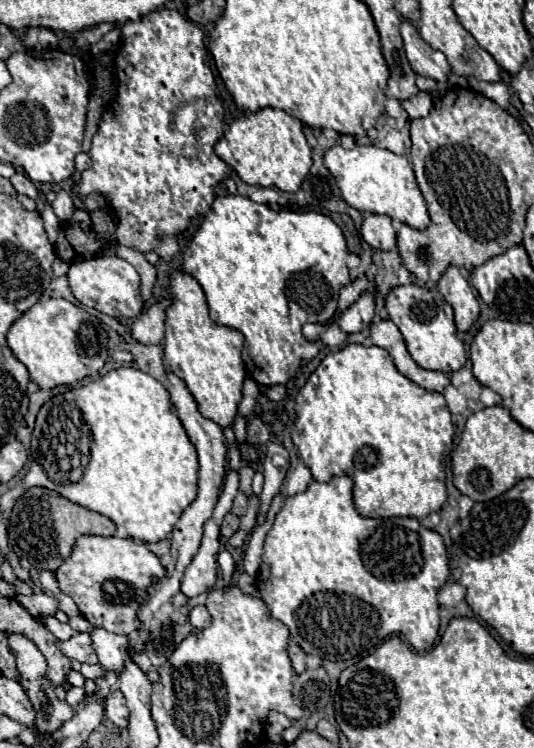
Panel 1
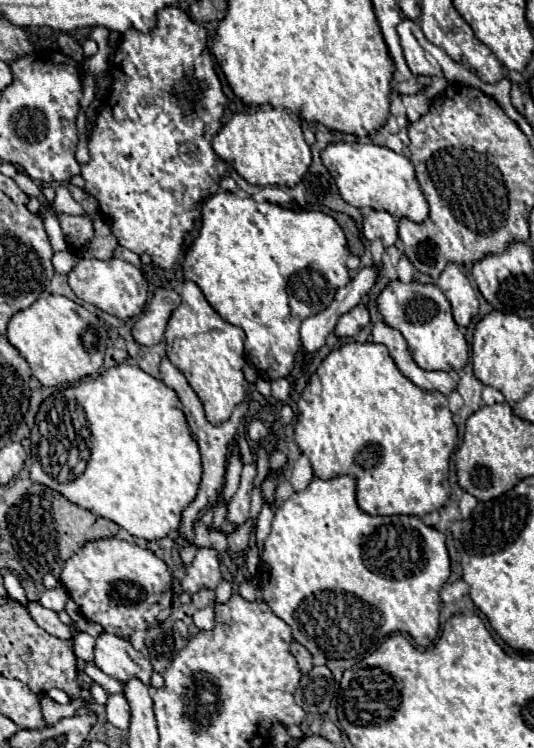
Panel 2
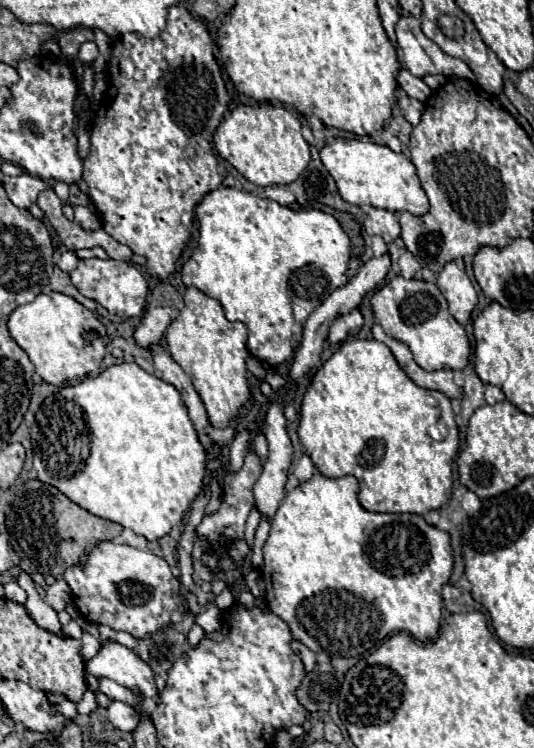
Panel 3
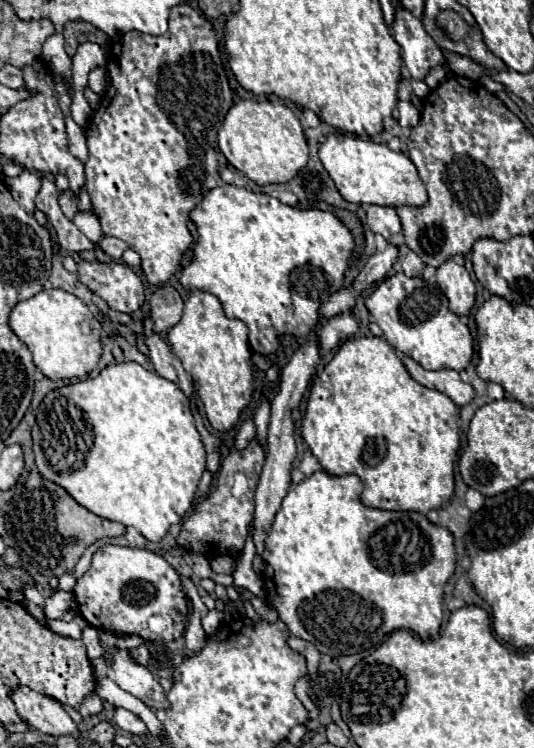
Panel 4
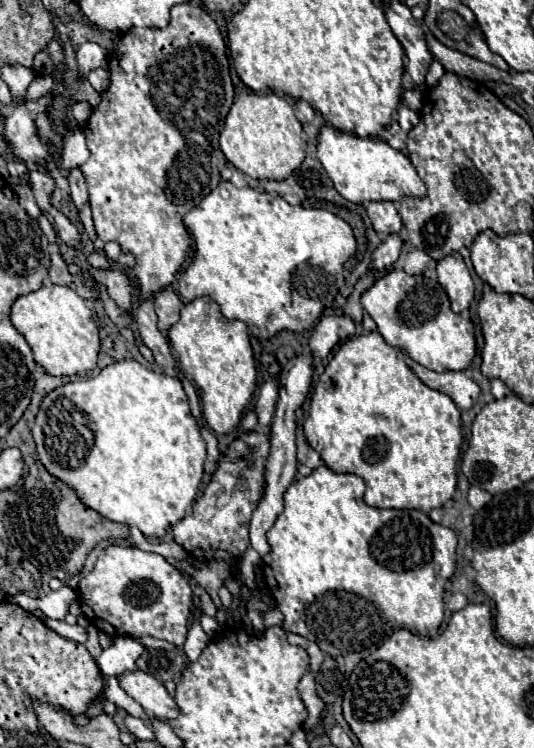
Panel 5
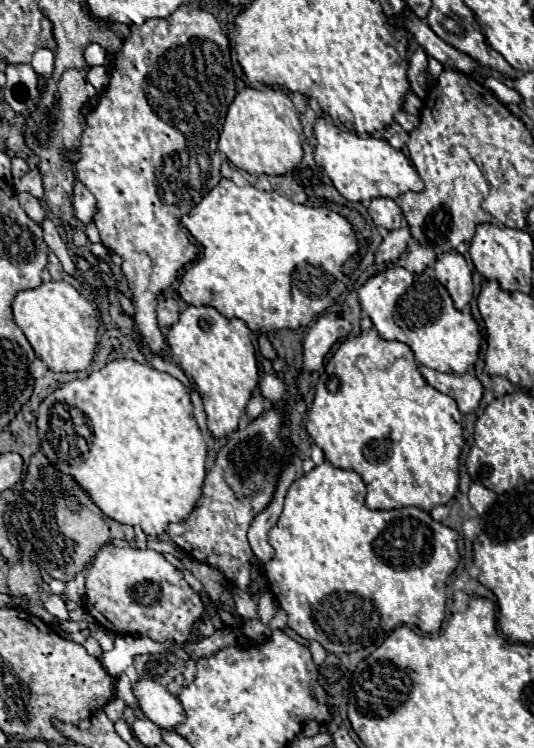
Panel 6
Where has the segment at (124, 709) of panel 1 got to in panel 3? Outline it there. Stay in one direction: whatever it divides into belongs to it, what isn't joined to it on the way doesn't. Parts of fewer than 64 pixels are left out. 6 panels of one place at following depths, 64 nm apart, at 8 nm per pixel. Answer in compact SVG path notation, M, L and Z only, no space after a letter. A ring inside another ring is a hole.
M112 700L108 706L108 720L122 732L132 732L138 724L136 710L120 700Z

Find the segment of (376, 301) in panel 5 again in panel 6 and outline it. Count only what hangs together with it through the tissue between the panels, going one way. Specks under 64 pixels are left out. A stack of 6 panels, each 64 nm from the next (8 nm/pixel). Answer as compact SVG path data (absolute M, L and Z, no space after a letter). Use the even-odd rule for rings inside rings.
M390 266L370 278L358 290L358 298L380 336L408 344L420 364L458 376L472 370L480 350L478 324L472 314L454 308L450 294L438 280L432 280L428 274L410 274L400 266Z

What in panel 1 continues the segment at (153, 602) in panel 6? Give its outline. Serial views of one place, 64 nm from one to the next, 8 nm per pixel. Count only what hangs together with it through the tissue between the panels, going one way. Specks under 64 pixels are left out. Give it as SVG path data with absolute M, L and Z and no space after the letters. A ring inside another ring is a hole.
M80 536L72 554L56 570L60 590L76 602L80 614L88 622L124 636L138 628L136 608L144 602L152 580L160 576L164 576L164 566L156 554L144 544L136 544L132 538L116 536Z

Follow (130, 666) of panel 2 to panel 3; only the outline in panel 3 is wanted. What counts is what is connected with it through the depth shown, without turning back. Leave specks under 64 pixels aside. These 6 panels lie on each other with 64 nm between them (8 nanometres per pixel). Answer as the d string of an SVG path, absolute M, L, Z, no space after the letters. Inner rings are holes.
M106 640L100 646L100 652L92 660L86 662L86 672L92 674L92 676L96 676L96 678L106 676L106 678L110 678L110 680L114 680L114 682L118 682L118 684L134 690L134 692L140 692L144 698L156 700L156 696L158 696L158 688L154 684L154 672L150 670L150 666L134 650L118 644L116 640Z

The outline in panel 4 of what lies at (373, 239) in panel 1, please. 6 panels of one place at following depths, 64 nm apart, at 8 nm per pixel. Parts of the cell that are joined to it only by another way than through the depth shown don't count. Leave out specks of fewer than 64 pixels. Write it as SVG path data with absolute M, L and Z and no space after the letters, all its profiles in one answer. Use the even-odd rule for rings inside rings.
M368 206L366 210L368 216L368 226L374 234L382 234L386 240L390 240L390 236L398 234L400 228L400 218L396 214L394 208L386 208L386 206Z

